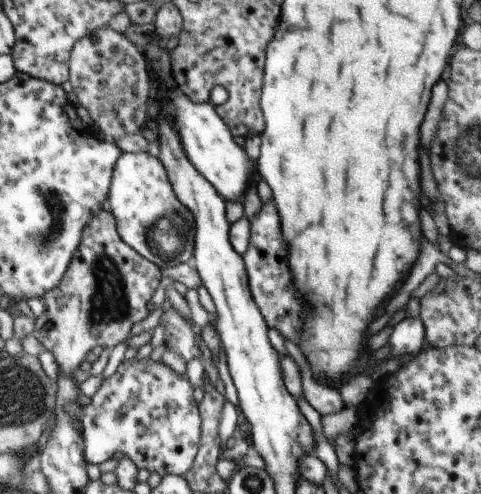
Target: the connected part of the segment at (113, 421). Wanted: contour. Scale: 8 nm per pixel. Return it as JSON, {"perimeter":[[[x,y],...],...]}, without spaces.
{"perimeter":[[[150,357],[124,359],[116,372],[104,379],[96,393],[83,404],[82,420],[84,428],[84,456],[88,463],[102,464],[116,452],[135,462],[138,469],[166,475],[185,475],[194,464],[201,443],[201,419],[198,403],[192,396],[195,388],[184,375],[176,373],[172,367]]]}

